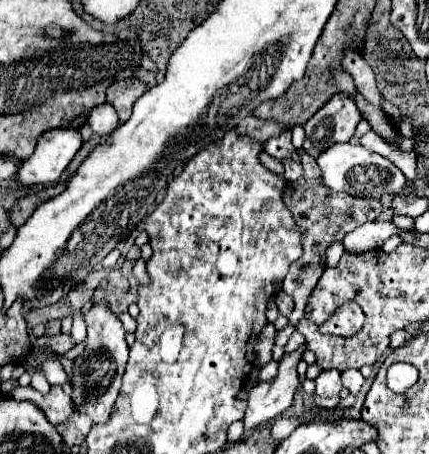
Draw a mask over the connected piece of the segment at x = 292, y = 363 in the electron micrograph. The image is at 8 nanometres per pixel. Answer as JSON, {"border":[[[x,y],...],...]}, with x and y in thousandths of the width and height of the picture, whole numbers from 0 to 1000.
{"border":[[[713,767],[667,775],[648,797],[648,824],[634,841],[601,841],[578,868],[578,903],[569,916],[573,947],[601,943],[615,925],[667,907],[681,894],[681,872],[695,855],[690,806]]]}

